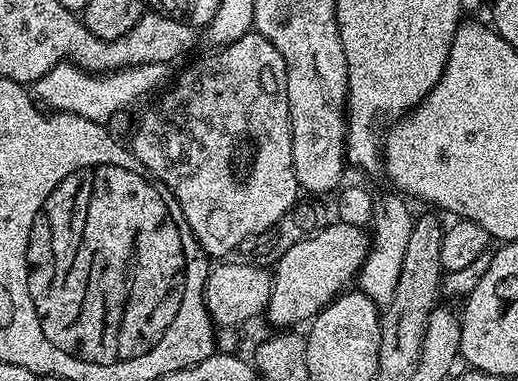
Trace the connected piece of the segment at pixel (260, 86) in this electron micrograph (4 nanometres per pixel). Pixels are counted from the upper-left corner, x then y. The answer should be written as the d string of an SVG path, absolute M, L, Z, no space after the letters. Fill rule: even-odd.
M254 29L248 31L243 37L239 37L239 41L226 43L214 51L217 51L214 55L209 55L206 59L191 64L177 80L174 78L172 80L172 83L174 82L173 88L166 93L165 100L155 104L154 107L147 108L138 119L135 119L135 126L131 131L131 136L133 135L131 150L133 156L145 166L152 178L163 181L163 185L167 185L167 189L171 189L175 201L179 201L179 209L183 209L183 217L187 217L187 225L191 225L191 233L197 239L198 245L206 256L229 257L232 256L229 255L232 251L236 252L240 248L244 239L249 239L253 235L271 229L271 225L275 225L275 221L279 221L279 217L283 217L283 213L290 211L299 202L299 188L291 161L291 121L289 120L289 102L287 101L287 69L279 49L275 49L275 45L271 45L271 41L267 41L267 37L263 37Z

